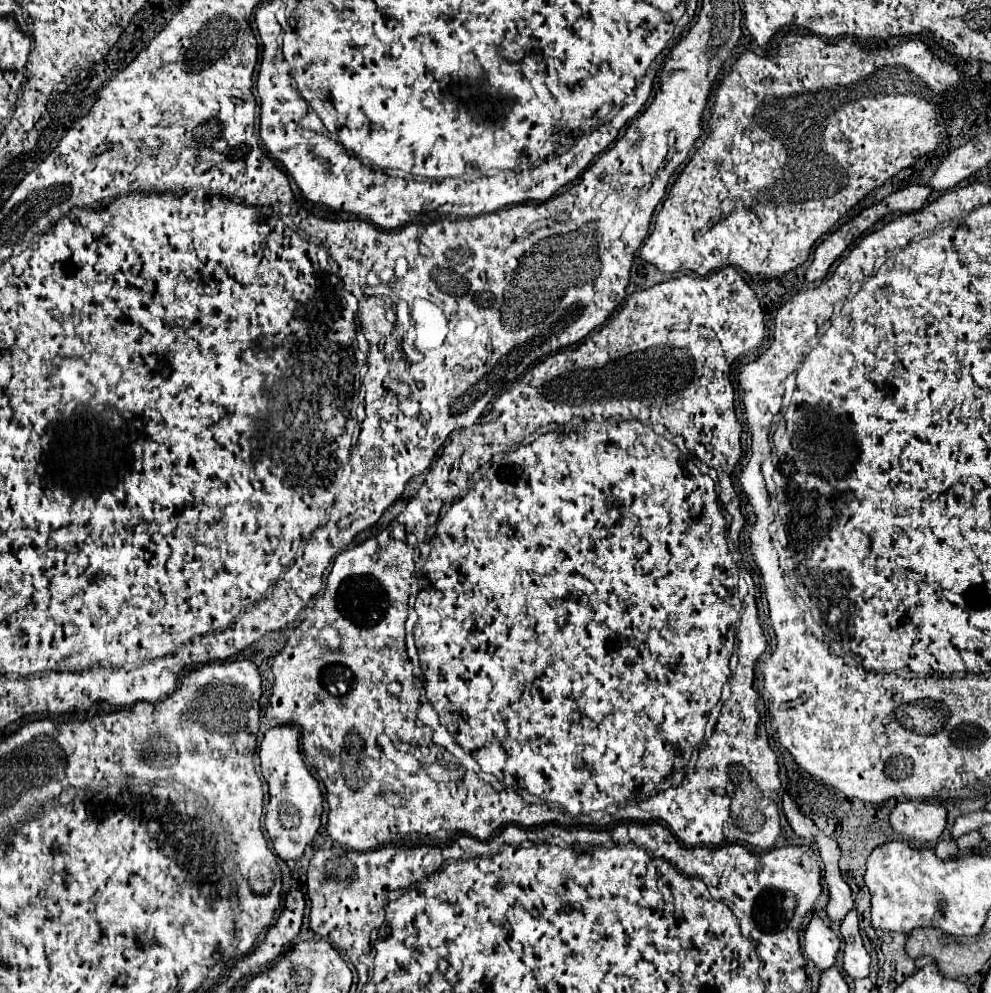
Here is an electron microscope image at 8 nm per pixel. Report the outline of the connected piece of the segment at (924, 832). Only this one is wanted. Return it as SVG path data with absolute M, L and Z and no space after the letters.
M907 800L893 808L889 820L893 828L905 838L929 844L937 842L937 838L941 836L947 822L947 810L939 804Z

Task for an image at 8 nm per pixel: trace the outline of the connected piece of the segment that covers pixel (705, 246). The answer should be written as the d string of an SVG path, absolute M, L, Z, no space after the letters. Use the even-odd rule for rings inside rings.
M787 34L785 38L779 40L779 48L773 56L757 56L753 52L745 52L743 56L739 56L739 60L733 64L733 68L719 82L719 88L715 94L715 104L713 104L711 132L703 140L703 146L697 148L697 152L693 154L691 162L685 166L685 170L679 174L677 182L673 184L669 198L665 200L661 212L657 214L657 222L655 222L651 236L643 242L643 246L639 250L639 256L643 260L655 264L661 272L691 270L699 276L705 276L705 274L725 268L725 266L739 266L741 270L745 270L749 274L763 274L763 276L785 274L785 272L801 266L807 260L811 246L829 228L833 228L839 222L839 218L843 218L859 200L863 200L867 192L881 186L885 180L893 178L899 170L913 166L923 154L935 150L935 146L941 142L939 136L947 128L947 122L943 118L939 118L939 108L937 108L935 100L947 86L959 84L959 70L941 60L935 60L933 54L929 52L929 48L921 40L903 42L891 50L869 50L869 48L861 48L861 46L865 46L865 44L857 44L853 38L839 38L837 42L829 42L829 40L811 36L811 34ZM813 64L819 66L819 74L829 72L827 76L831 76L831 78L827 80L825 76L813 76Z

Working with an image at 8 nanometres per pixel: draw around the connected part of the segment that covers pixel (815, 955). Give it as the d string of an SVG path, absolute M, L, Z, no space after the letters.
M813 916L809 926L805 928L805 952L819 970L827 970L829 966L833 966L839 944L841 942L831 926L819 916Z

